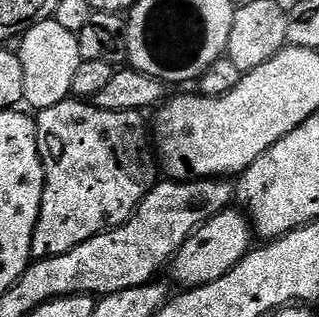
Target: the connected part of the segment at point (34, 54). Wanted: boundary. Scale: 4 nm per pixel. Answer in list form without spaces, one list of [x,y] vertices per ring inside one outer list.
[[[52,18],[28,28],[19,43],[19,61],[25,72],[24,103],[35,108],[34,111],[40,112],[68,99],[73,77],[77,74],[82,60],[78,33],[65,29]]]

